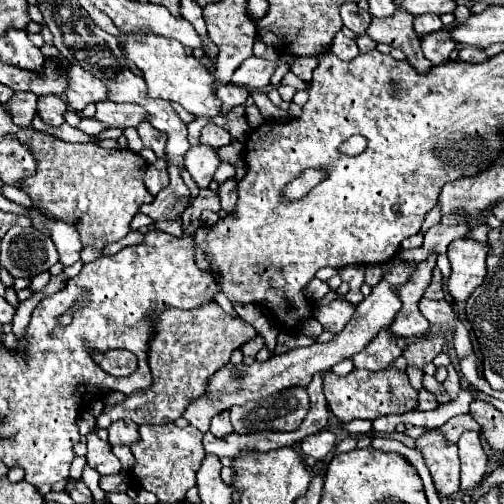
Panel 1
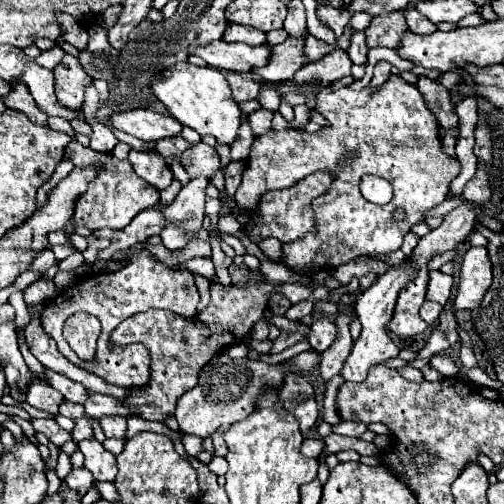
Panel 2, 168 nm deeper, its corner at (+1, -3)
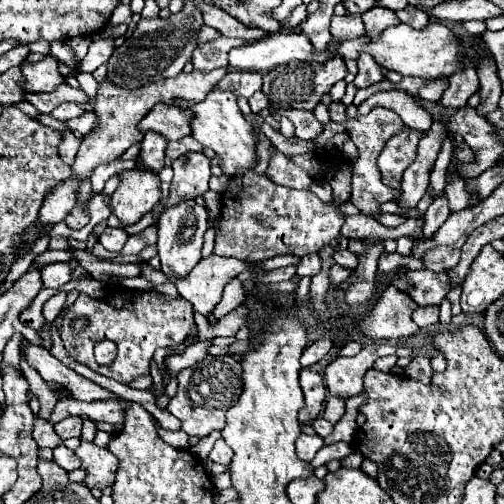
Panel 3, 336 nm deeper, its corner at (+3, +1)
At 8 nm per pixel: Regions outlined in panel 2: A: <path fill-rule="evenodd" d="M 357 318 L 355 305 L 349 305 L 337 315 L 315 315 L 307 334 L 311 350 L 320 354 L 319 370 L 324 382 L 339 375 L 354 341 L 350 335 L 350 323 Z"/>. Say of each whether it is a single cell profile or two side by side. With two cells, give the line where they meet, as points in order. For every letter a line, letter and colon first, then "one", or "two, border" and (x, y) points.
A: two, border (334, 317), (335, 337), (330, 346), (320, 354)

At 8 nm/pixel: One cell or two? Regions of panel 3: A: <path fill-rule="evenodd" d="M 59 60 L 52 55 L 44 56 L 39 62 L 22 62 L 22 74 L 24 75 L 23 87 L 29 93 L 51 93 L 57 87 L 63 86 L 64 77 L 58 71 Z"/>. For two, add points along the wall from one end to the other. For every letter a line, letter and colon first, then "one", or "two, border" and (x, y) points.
A: one

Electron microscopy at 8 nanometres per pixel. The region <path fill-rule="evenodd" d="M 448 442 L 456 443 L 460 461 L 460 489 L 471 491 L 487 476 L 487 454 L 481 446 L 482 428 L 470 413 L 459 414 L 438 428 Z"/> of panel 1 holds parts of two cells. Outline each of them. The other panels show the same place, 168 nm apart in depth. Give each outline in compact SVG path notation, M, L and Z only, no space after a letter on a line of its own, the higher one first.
M470 413L453 416L450 420L447 420L443 426L438 428L439 433L442 433L445 439L451 443L459 441L459 437L463 432L466 432L466 430L482 433L482 428L480 428L479 423L471 417Z
M466 430L456 442L460 461L460 489L471 491L487 476L487 454L481 446L480 433Z

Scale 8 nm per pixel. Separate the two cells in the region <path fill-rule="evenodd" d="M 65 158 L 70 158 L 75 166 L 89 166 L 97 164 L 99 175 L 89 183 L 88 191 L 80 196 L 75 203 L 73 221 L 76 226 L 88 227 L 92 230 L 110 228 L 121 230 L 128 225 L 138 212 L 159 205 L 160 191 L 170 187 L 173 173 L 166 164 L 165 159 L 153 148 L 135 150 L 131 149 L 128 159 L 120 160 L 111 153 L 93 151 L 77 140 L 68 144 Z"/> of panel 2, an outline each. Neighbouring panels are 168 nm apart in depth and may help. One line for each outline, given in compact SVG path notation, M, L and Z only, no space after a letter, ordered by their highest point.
M77 140L68 144L65 158L70 158L75 166L89 166L91 164L99 166L99 175L91 180L88 191L83 193L75 203L73 221L76 226L88 227L90 230L102 228L121 230L135 219L138 212L159 205L160 192L134 172L129 159L123 161L111 153L93 151L90 146L86 147L78 143Z
M153 148L143 151L131 149L128 159L134 172L141 179L150 183L150 186L156 187L159 192L170 187L173 181L173 173L162 155Z

